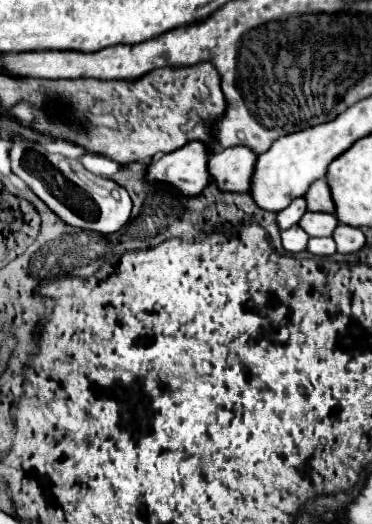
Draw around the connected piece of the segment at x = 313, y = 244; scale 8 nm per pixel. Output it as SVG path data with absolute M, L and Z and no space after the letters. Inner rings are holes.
M324 237L324 239L310 239L306 245L306 251L310 251L312 255L334 255L336 253L336 243L332 241L332 237Z

